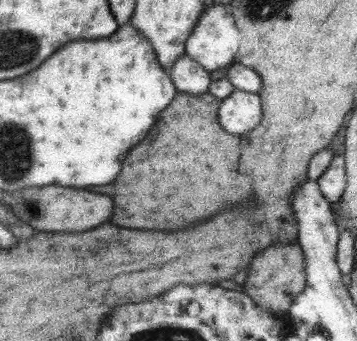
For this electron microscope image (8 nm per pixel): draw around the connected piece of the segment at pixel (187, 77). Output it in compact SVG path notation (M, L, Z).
M187 53L167 72L171 74L178 92L194 96L207 95L213 84L210 73L204 70L197 61L192 60Z

